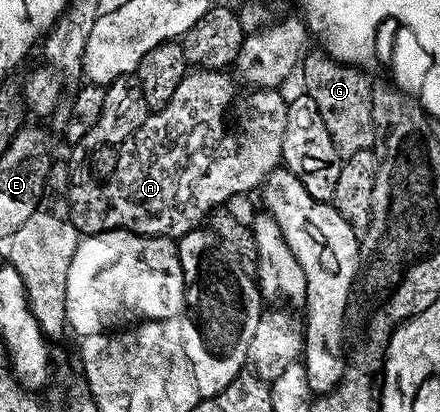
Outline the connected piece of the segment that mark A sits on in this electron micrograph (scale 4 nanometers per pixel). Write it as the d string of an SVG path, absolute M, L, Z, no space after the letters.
M191 69L186 78L180 80L180 88L172 92L172 100L168 100L164 108L147 114L144 124L140 124L140 128L136 128L136 132L118 147L116 172L112 172L110 178L99 180L88 176L87 151L71 149L74 151L68 157L68 197L72 224L76 224L79 235L131 230L133 234L177 240L189 230L199 229L215 209L225 207L230 196L257 191L266 177L279 169L286 131L287 99L281 98L277 89L245 90L228 75L220 70Z

